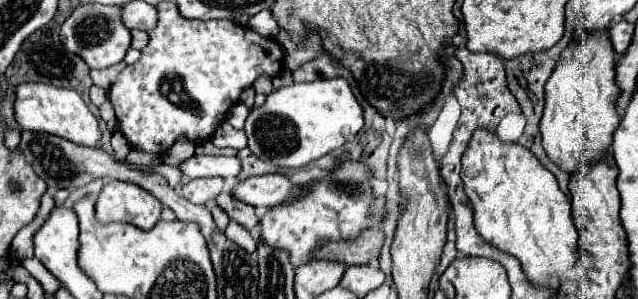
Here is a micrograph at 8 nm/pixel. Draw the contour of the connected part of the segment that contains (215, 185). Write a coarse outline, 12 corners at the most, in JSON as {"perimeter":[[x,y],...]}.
{"perimeter":[[201,177],[183,185],[181,193],[205,205],[221,193],[225,179]]}

